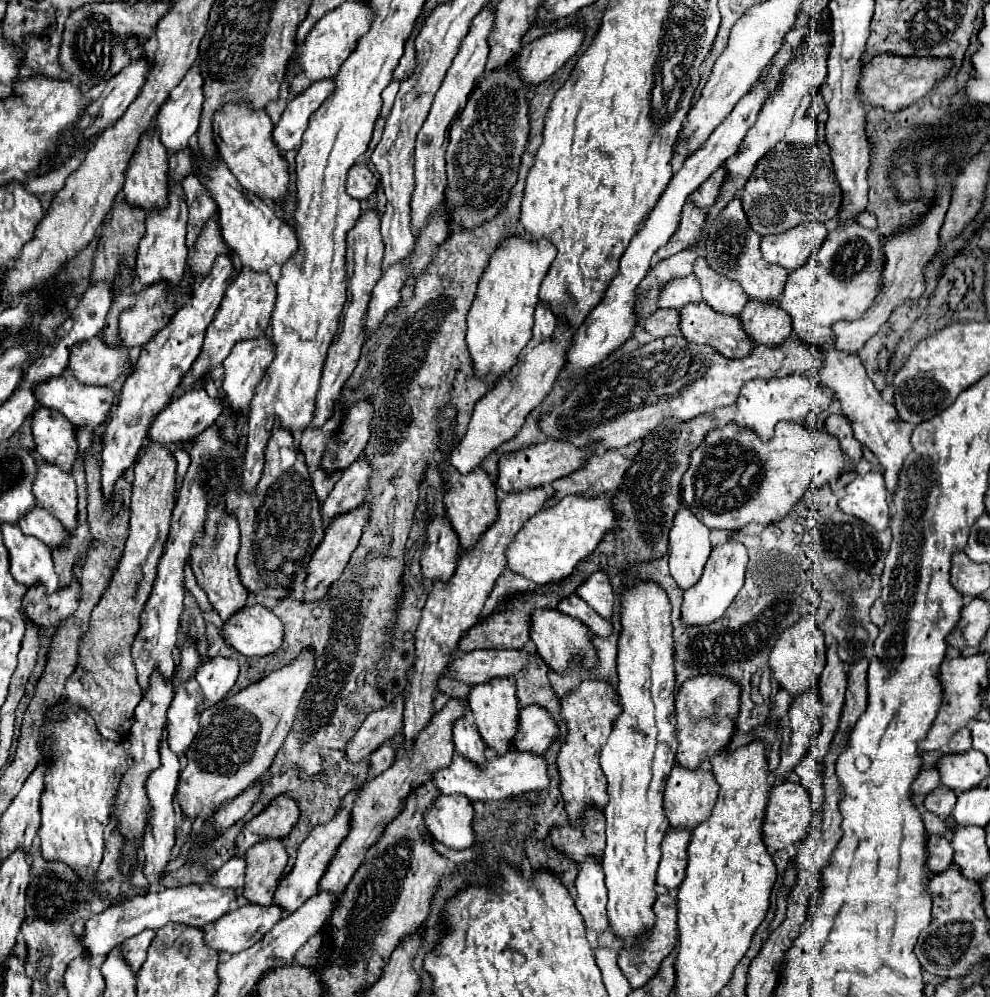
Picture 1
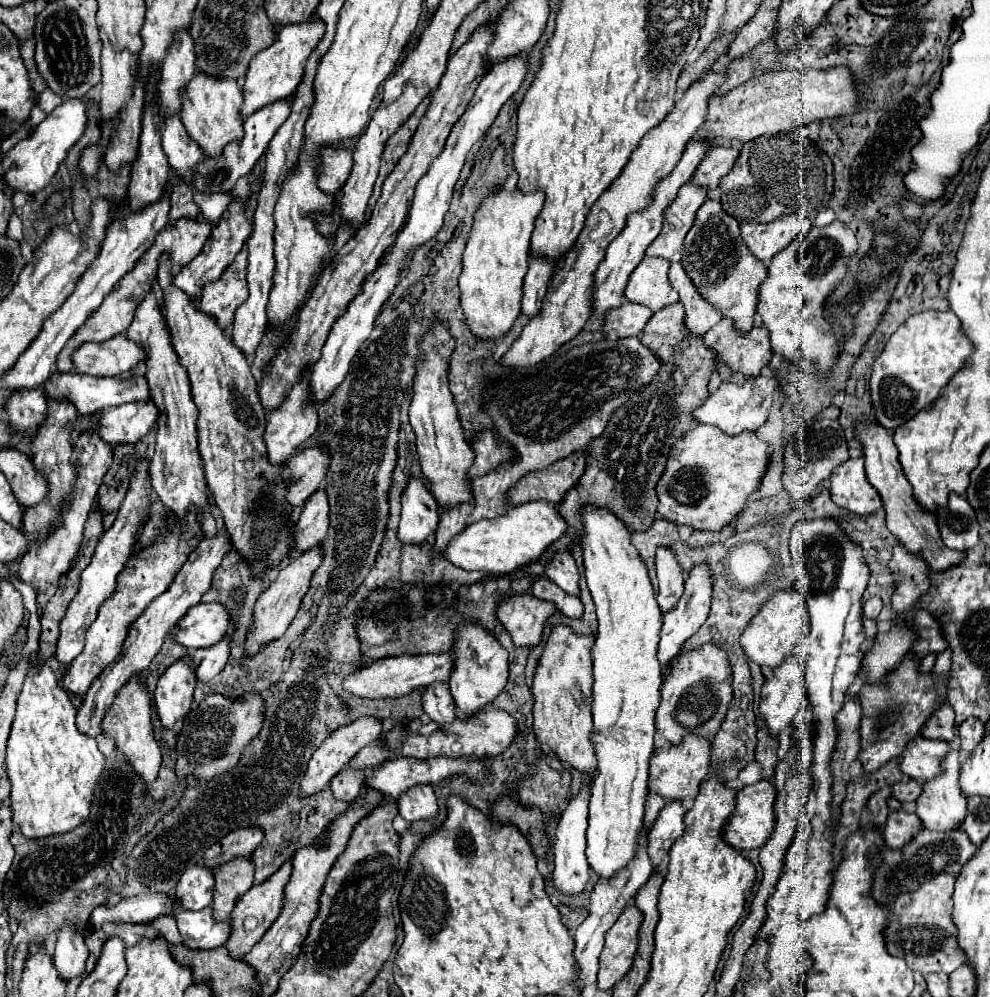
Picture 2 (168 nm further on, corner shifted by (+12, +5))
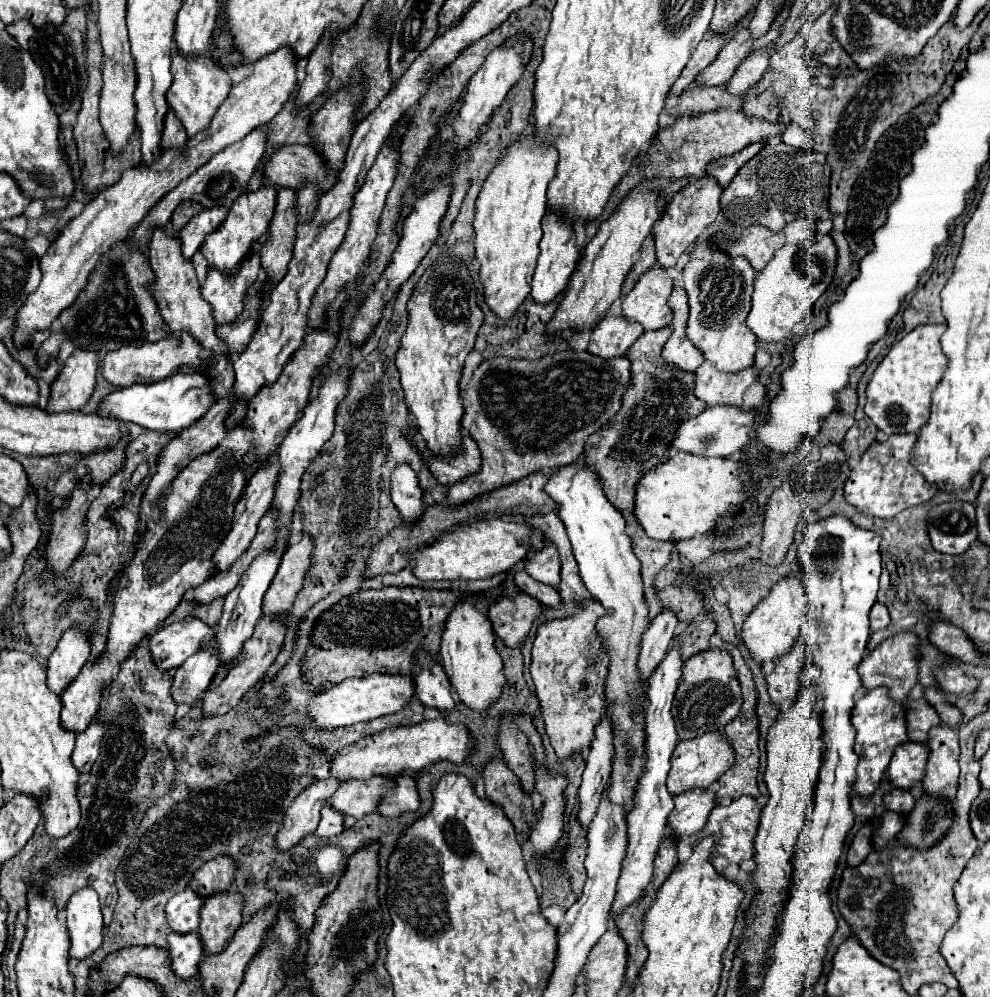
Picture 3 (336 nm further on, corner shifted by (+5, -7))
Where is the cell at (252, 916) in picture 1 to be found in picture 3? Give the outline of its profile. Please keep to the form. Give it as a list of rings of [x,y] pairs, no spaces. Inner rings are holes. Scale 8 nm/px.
[[[171,932],[167,936],[167,942],[169,942],[167,952],[171,958],[171,972],[179,980],[191,980],[193,976],[197,976],[197,966],[205,954],[197,932],[189,934]]]

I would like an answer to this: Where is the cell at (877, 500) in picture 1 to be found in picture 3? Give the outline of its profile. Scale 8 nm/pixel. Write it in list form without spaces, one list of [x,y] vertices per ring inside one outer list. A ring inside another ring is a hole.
[[[905,432],[905,434],[891,434],[885,442],[875,440],[861,456],[859,464],[851,470],[849,480],[845,482],[847,502],[853,504],[859,512],[879,516],[879,518],[893,518],[901,510],[923,504],[929,498],[933,498],[937,486],[929,484],[921,476],[921,472],[911,464],[917,436],[919,434]]]

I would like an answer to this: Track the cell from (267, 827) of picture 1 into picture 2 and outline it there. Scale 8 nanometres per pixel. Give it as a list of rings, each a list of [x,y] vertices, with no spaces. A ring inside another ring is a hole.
[[[252,826],[252,828],[236,828],[230,834],[226,834],[218,844],[212,844],[206,854],[204,854],[204,866],[216,868],[232,858],[238,856],[250,856],[254,848],[264,840],[262,828]]]

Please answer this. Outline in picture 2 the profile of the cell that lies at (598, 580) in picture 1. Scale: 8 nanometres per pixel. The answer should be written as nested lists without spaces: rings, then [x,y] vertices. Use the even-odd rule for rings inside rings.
[[[558,552],[546,566],[546,576],[566,594],[580,596],[580,570],[568,552]]]

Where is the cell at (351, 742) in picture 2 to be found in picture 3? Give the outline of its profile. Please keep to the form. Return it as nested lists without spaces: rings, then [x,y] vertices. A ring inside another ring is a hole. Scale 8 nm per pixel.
[[[329,778],[325,782],[315,782],[293,800],[293,804],[285,812],[281,828],[275,834],[275,848],[279,852],[291,850],[303,838],[315,832],[321,806],[339,788],[339,784],[341,782],[335,778]]]

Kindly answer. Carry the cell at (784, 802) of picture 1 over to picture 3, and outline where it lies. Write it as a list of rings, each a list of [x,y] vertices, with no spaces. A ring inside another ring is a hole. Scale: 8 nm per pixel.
[[[741,796],[733,800],[727,808],[725,806],[715,806],[705,828],[693,838],[691,844],[697,844],[701,838],[711,836],[715,840],[715,846],[711,850],[711,864],[721,872],[729,864],[741,864],[745,860],[753,858],[753,836],[757,834],[757,824],[759,824],[759,814],[761,814],[761,804],[751,798],[751,796]]]

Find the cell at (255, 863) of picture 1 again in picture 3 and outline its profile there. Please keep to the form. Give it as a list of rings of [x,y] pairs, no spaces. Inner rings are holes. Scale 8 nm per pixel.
[[[217,894],[205,900],[197,930],[197,934],[201,936],[205,956],[223,952],[239,926],[241,926],[241,896]]]

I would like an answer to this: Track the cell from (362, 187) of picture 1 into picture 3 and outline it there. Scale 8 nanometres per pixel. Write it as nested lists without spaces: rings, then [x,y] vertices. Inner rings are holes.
[[[291,144],[273,150],[263,166],[263,178],[277,184],[279,188],[287,188],[287,186],[297,188],[299,184],[303,184],[303,180],[307,180],[307,182],[315,182],[323,192],[327,192],[335,182],[335,176],[327,174],[325,162],[317,154],[317,150],[313,150],[313,146],[303,146],[303,144]]]

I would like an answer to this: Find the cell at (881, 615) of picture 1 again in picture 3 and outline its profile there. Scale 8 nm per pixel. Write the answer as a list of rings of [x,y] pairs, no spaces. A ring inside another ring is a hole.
[[[875,602],[873,608],[871,608],[871,630],[881,630],[881,628],[887,628],[889,626],[889,612],[887,612],[887,606],[881,604],[881,602]]]

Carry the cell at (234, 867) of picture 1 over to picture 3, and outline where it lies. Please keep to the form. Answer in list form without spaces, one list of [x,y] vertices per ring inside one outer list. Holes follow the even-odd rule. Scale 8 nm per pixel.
[[[189,890],[179,892],[165,906],[167,926],[179,934],[195,932],[201,904],[203,904],[203,900],[199,896],[193,896],[193,892],[189,892]]]

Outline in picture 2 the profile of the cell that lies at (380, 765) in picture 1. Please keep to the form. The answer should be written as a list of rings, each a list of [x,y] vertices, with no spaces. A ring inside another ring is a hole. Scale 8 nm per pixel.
[[[350,766],[344,768],[330,782],[334,796],[340,798],[340,800],[346,800],[346,802],[352,802],[360,794],[360,790],[362,790],[364,778],[366,778],[366,770],[350,768]]]

